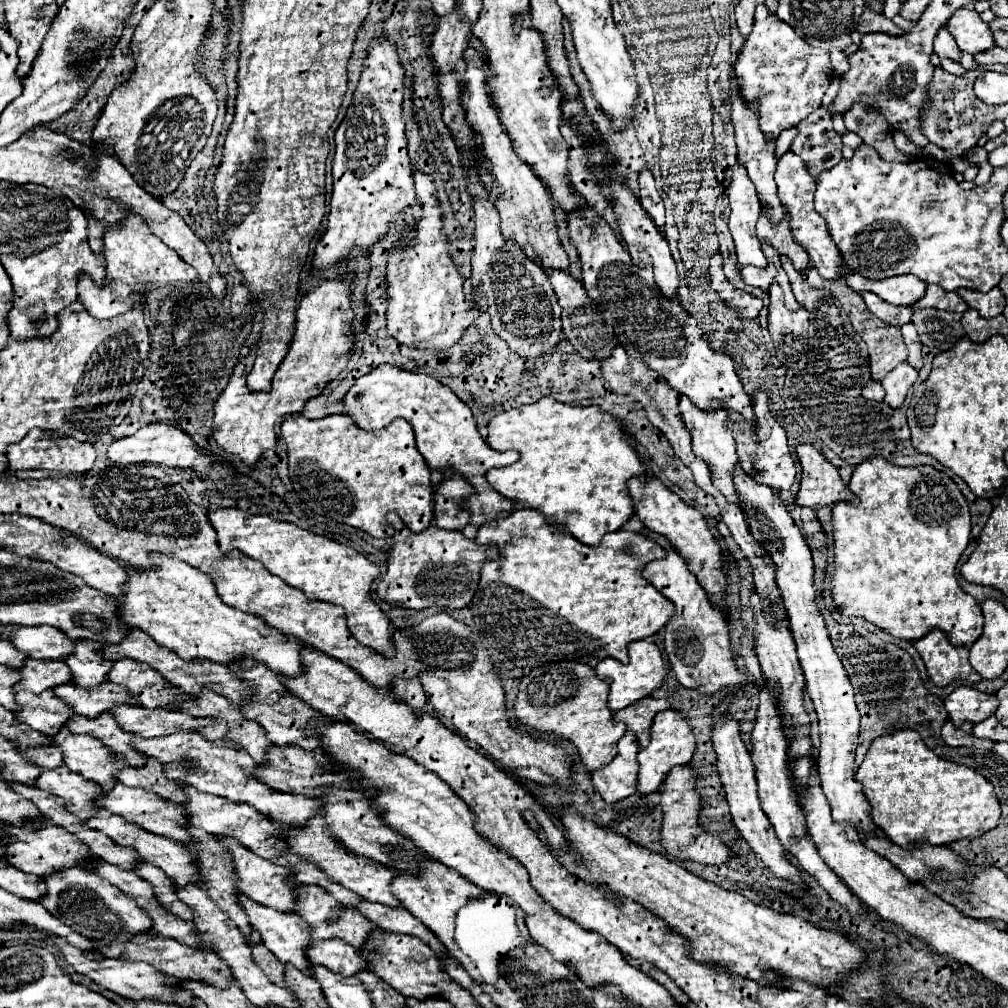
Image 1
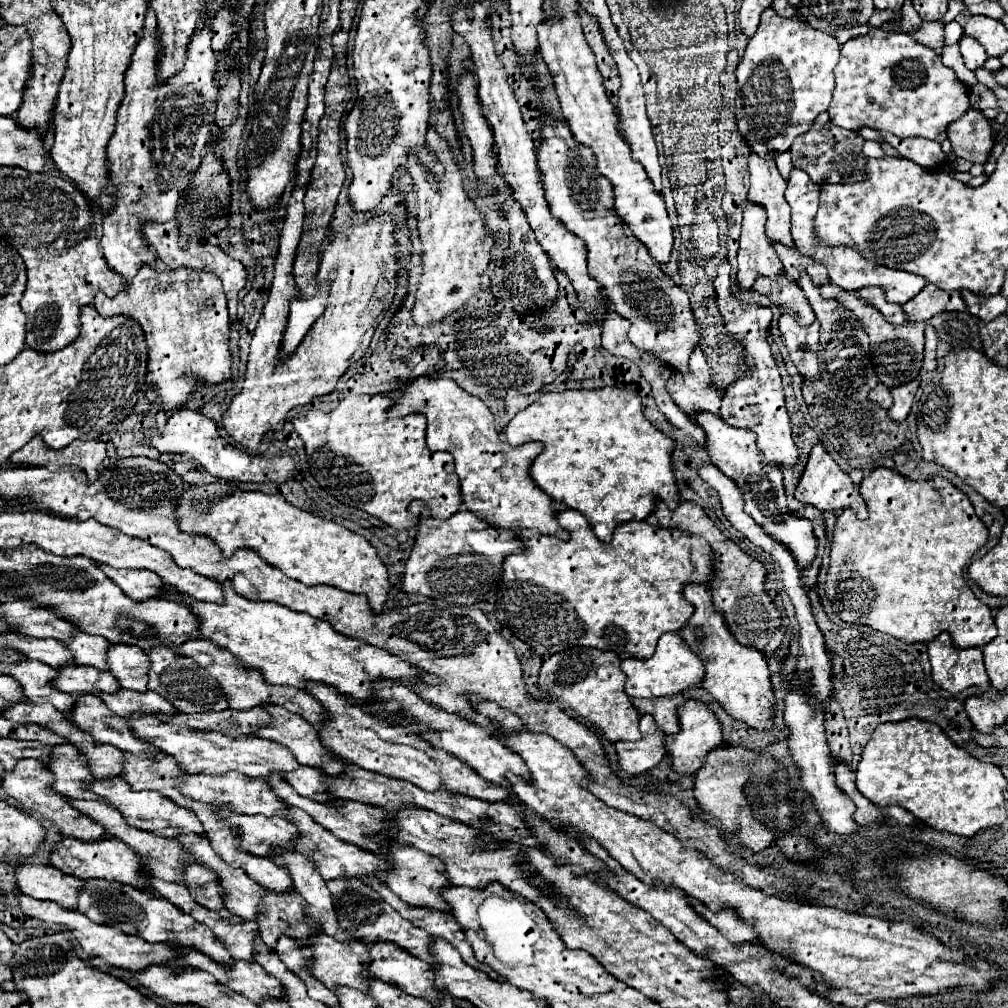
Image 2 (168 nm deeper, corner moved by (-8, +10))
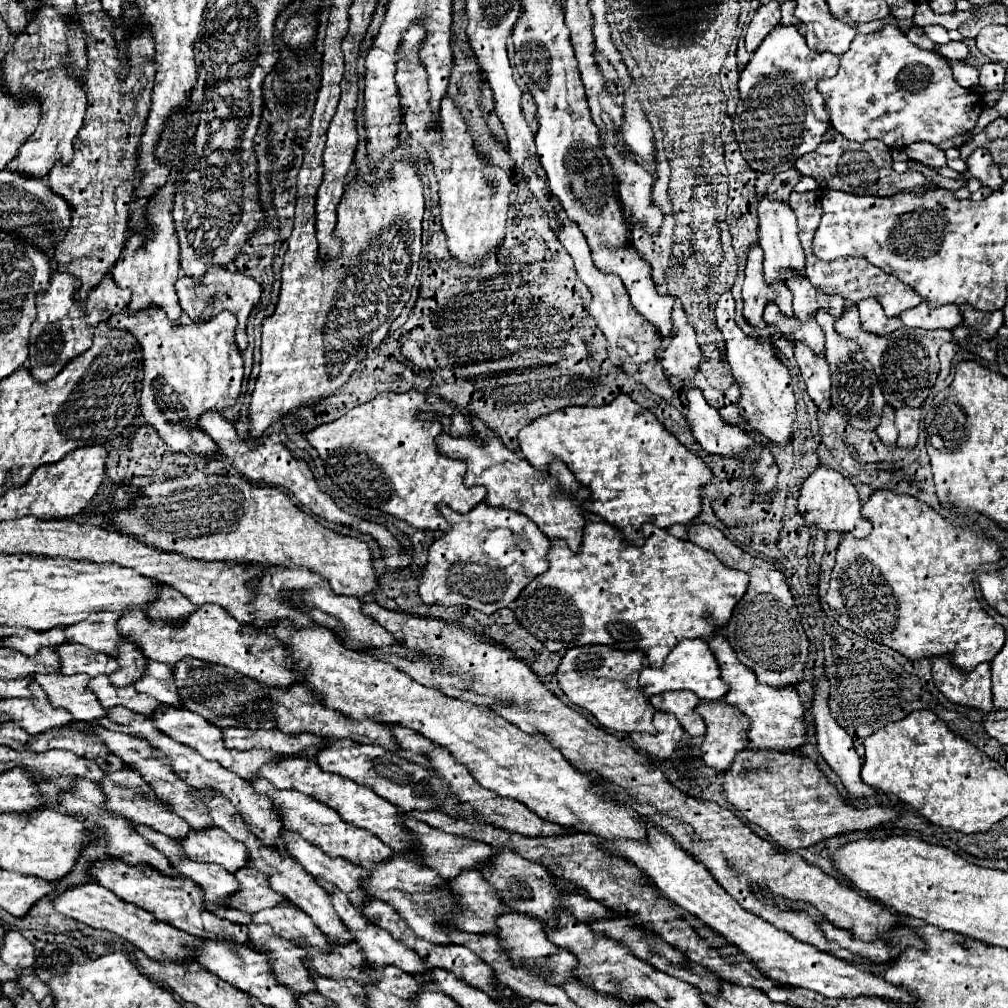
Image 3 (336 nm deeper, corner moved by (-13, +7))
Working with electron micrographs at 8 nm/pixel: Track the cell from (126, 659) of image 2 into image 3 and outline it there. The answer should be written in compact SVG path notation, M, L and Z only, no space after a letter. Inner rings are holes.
M147 661L145 675L135 683L135 689L155 697L169 707L183 707L177 685L173 683L173 667L157 661Z

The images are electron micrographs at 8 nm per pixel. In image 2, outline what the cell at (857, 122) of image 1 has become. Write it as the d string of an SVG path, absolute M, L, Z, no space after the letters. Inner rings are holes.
M878 132L890 146L894 146L898 150L900 156L924 166L924 168L936 168L942 166L946 162L944 152L940 150L940 144L934 140L910 140L910 138L898 138L892 136L890 132Z

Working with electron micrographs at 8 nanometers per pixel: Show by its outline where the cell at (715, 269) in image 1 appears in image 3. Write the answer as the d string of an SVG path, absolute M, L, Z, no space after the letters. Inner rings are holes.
M731 291L723 293L717 301L717 327L723 333L725 347L727 347L727 359L733 369L733 375L737 381L741 381L741 401L739 407L747 415L749 423L777 445L785 445L791 441L791 427L795 419L795 397L791 387L791 375L785 365L775 357L773 345L769 341L747 337L733 321L733 299Z

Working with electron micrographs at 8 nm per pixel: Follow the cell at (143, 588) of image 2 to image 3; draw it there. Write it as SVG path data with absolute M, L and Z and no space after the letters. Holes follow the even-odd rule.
M161 585L159 593L161 593L159 599L153 603L153 607L147 609L149 611L147 615L153 621L167 621L167 623L179 625L193 611L197 611L197 607L185 595L181 595L177 589L173 589L169 585Z

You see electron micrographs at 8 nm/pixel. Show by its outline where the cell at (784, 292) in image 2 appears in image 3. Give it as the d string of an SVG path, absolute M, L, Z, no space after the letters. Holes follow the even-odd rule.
M769 303L767 309L765 309L765 315L763 319L767 321L767 325L773 325L779 333L783 333L783 337L789 341L789 343L795 343L795 341L803 341L805 345L811 347L811 351L815 351L817 355L821 355L825 349L825 335L821 331L821 327L817 325L815 319L807 319L807 321L801 321L797 317L785 317L779 313L777 305L775 303Z

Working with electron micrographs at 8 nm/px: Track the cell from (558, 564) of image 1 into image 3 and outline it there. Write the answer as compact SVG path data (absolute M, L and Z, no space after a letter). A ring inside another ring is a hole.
M605 521L587 523L581 553L569 551L565 541L555 539L549 551L549 565L549 571L535 577L521 591L519 599L511 603L517 621L529 633L537 635L549 651L565 653L575 645L603 643L623 651L645 651L651 667L661 667L669 651L681 639L711 639L721 627L727 625L733 607L739 603L741 595L745 595L749 585L749 575L725 567L713 553L691 541L677 539L653 523L645 523L643 547L627 543L621 531Z

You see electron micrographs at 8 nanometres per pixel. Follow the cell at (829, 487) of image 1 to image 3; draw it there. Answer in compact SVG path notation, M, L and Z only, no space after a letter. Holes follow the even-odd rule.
M817 467L817 471L803 483L797 509L805 521L805 527L815 525L817 529L823 529L825 533L827 531L853 533L857 539L867 537L871 533L869 521L861 517L861 501L859 501L857 489L841 473L827 467Z

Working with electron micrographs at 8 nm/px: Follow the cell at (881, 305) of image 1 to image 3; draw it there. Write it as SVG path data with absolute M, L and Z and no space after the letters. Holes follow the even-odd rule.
M869 297L861 303L857 303L859 309L859 319L861 325L865 327L865 331L873 333L873 335L889 335L897 329L901 329L901 319L899 317L887 317L881 309L881 305L877 303L877 299Z

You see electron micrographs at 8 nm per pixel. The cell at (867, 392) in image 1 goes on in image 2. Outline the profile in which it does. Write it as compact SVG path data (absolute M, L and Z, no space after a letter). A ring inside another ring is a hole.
M878 384L870 394L868 394L870 400L878 402L882 408L890 408L892 406L892 396L890 396L890 390L884 388L884 384Z

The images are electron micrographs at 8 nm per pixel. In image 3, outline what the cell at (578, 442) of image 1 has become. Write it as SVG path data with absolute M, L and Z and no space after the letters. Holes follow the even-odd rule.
M619 395L613 403L603 407L567 407L563 411L549 413L519 433L521 453L536 469L547 470L553 459L563 461L577 481L591 489L591 499L585 507L621 529L629 543L643 545L643 523L655 523L661 529L671 525L689 525L701 513L701 487L713 479L707 463L691 453L685 445L671 435L657 417L635 403L629 395Z

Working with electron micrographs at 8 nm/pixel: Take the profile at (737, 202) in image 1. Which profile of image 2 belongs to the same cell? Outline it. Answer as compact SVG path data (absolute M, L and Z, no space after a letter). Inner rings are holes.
M746 200L742 204L742 210L744 210L744 220L740 234L736 280L740 288L752 288L754 280L762 274L776 278L782 272L782 264L768 236L764 236L764 224L766 224L764 208Z

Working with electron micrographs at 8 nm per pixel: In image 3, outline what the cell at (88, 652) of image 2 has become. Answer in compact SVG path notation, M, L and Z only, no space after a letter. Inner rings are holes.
M123 643L119 647L119 655L117 655L117 663L121 665L119 671L111 673L109 679L115 687L127 687L137 683L137 679L141 677L141 673L145 673L145 655L141 651L141 647L137 647L135 643Z

